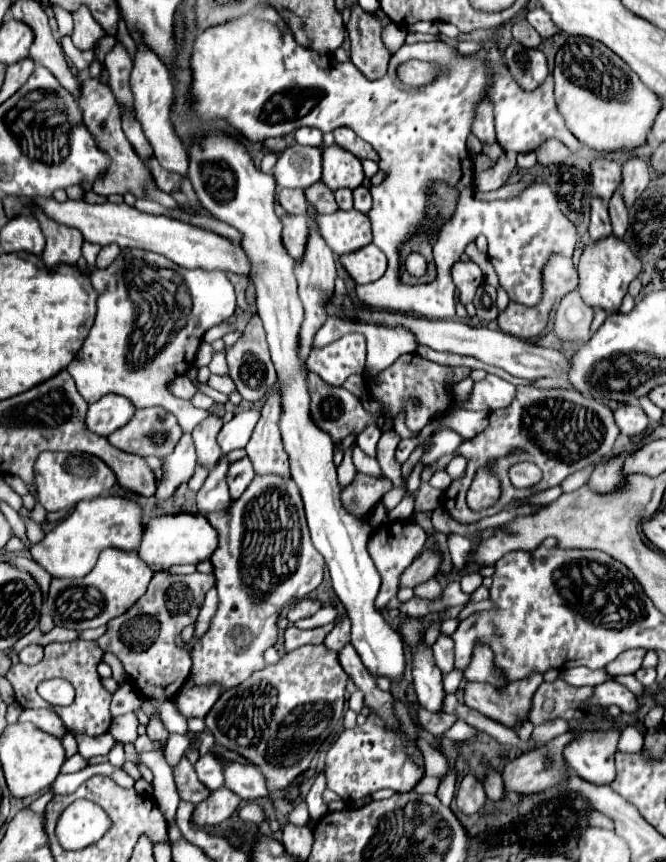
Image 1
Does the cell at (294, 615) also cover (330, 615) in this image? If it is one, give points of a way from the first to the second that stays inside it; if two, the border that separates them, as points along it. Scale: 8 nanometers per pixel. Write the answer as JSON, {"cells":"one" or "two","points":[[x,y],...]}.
{"cells":"two","points":[[293,623],[295,623],[295,621],[300,621],[301,619],[306,619],[307,617],[312,617],[315,613],[318,613],[325,605]]}

